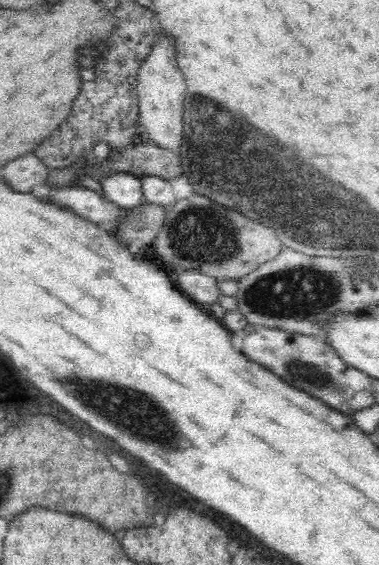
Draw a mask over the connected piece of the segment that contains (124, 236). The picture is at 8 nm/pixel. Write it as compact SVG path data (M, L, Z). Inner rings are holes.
M144 201L139 205L140 212L134 214L129 222L123 225L123 228L114 232L121 243L129 245L130 241L139 240L142 247L148 247L158 235L159 230L164 223L166 209L154 204L146 204Z

